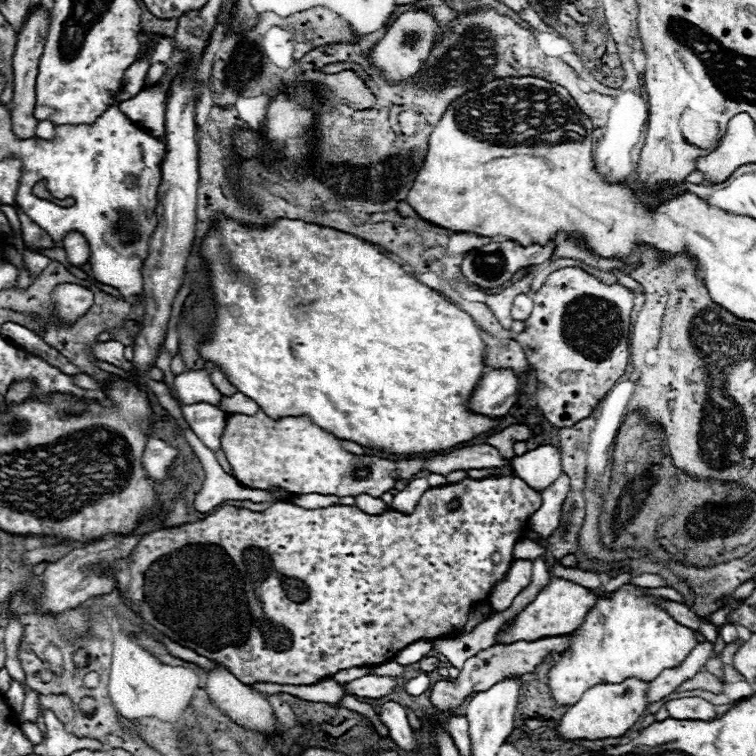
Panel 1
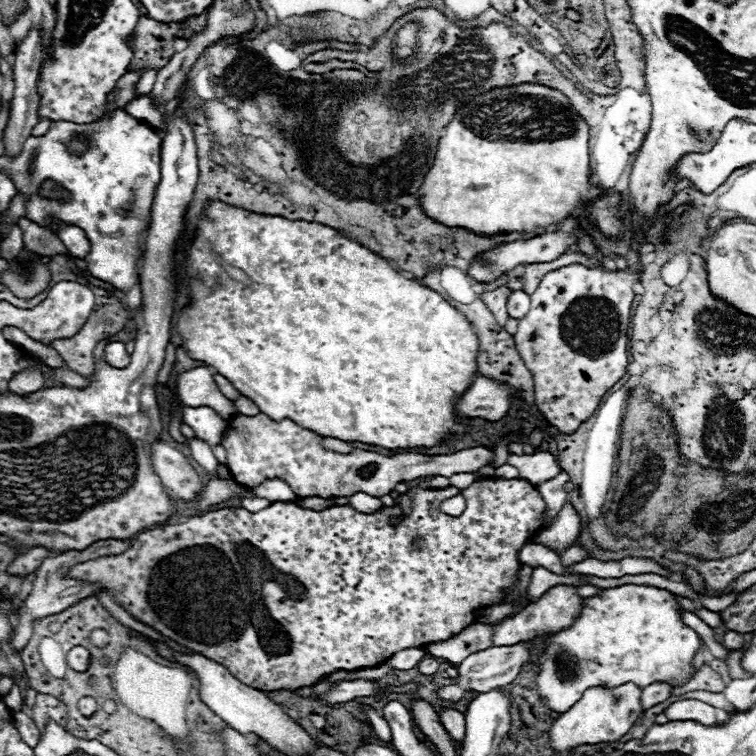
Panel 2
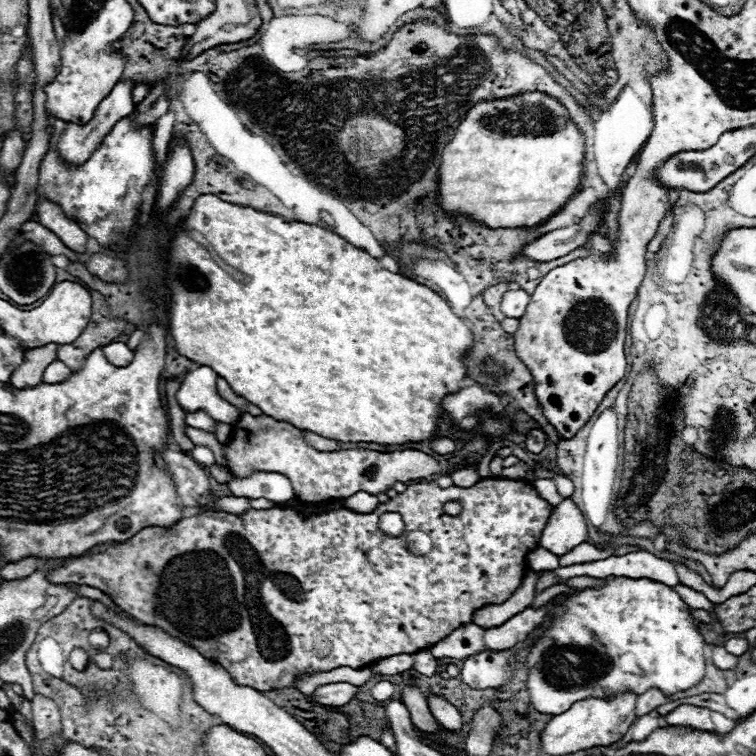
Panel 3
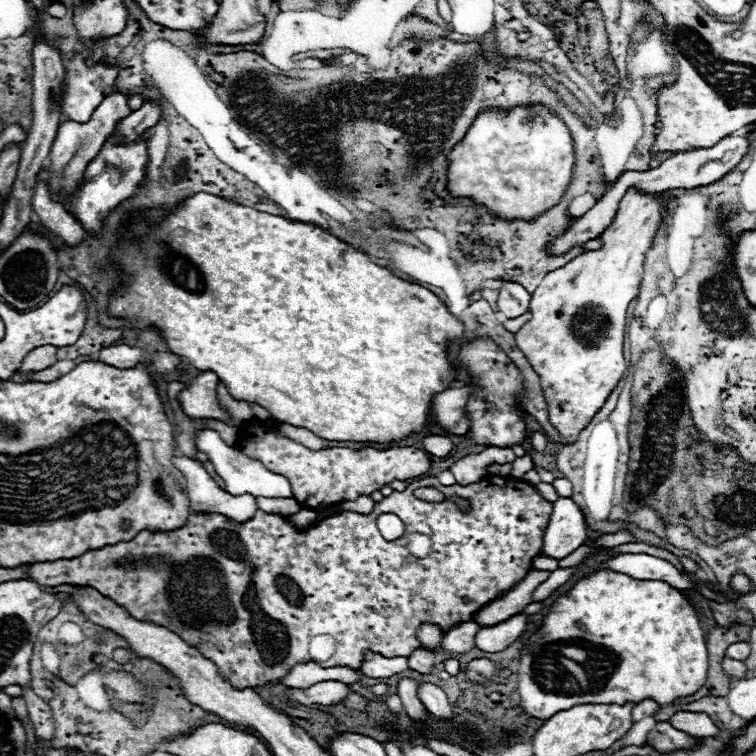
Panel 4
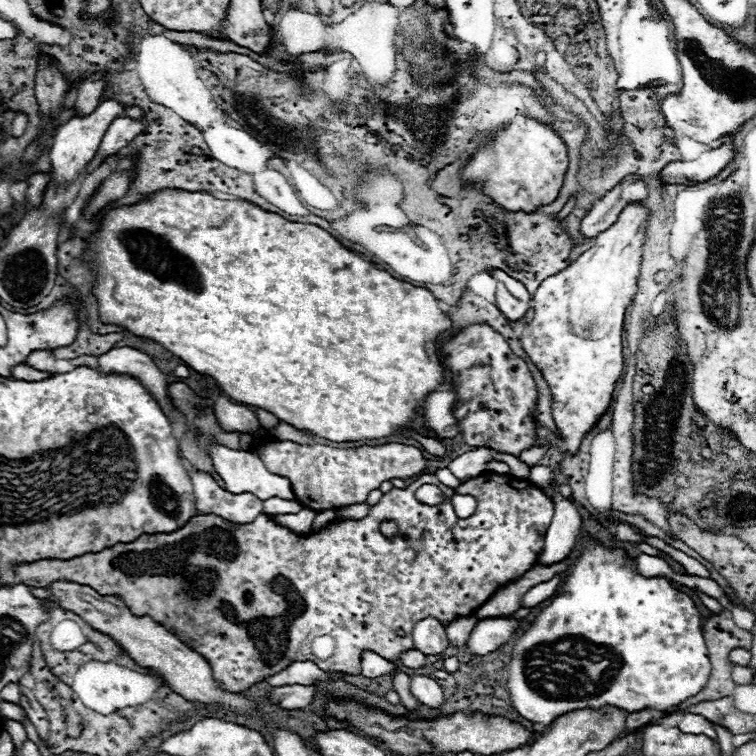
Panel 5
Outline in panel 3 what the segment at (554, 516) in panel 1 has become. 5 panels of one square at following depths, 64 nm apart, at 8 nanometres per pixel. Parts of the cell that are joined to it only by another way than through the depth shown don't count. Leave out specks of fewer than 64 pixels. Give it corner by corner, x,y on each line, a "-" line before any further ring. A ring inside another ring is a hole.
536,480
532,486
536,488
536,492
538,492
550,506
556,506
556,504
560,504
560,502
564,500
564,498
558,494
558,490
556,490
554,480

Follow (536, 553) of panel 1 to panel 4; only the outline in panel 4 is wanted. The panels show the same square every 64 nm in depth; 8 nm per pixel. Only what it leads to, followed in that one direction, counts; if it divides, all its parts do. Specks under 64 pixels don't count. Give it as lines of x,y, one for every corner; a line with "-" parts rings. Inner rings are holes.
538,554
538,556
534,558
532,566
534,566
536,570
550,570
550,572
552,572
552,570
558,568
558,560
554,560
554,558
546,558
546,556

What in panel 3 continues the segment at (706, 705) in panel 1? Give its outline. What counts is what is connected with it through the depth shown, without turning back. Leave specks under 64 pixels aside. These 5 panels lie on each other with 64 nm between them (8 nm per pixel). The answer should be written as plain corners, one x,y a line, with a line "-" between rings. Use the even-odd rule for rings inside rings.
678,706
674,712
666,716
670,726
684,726
684,728
694,728
702,732
714,732
714,724
710,718
710,710
696,708
696,706

